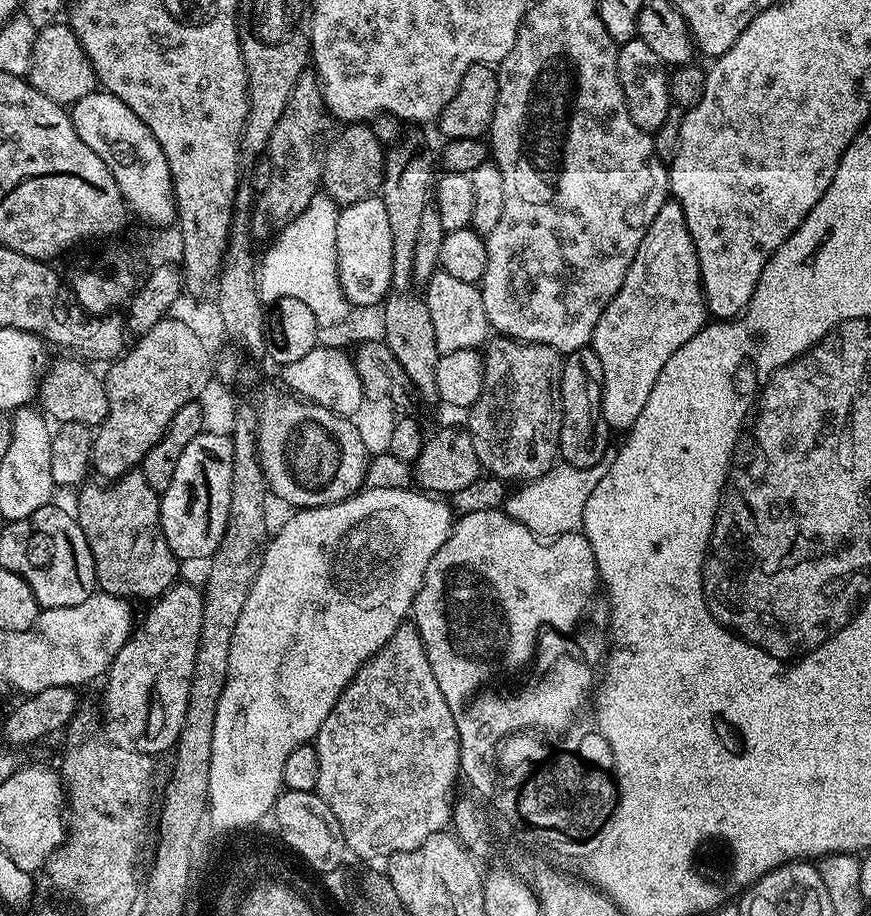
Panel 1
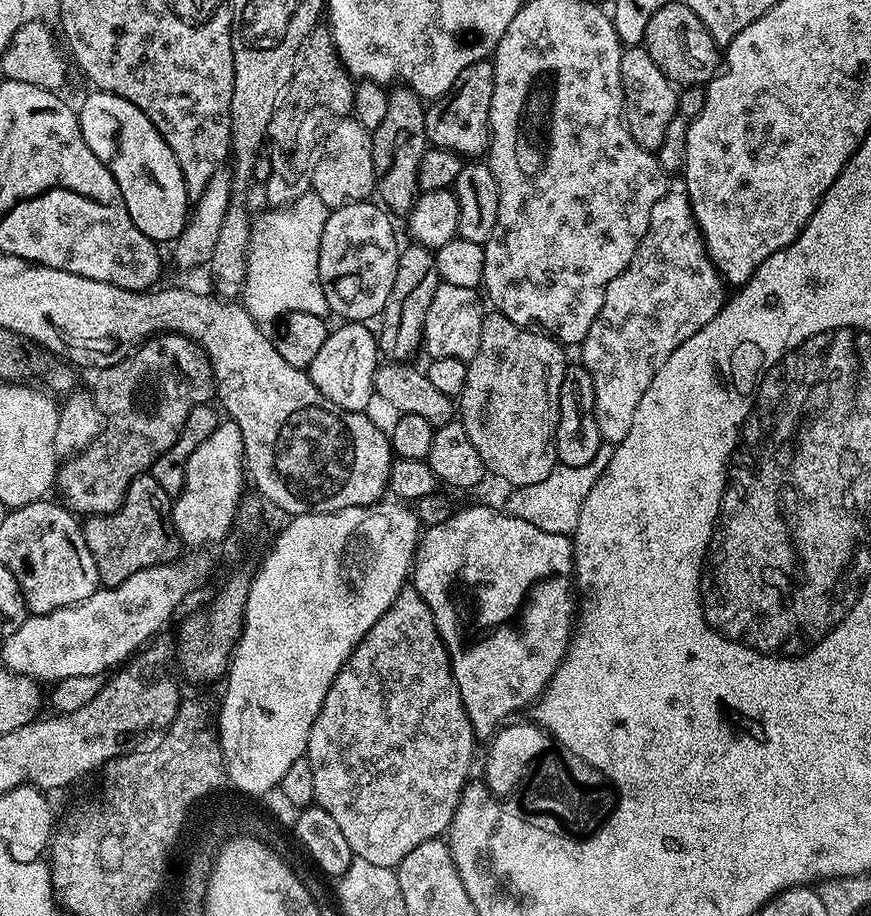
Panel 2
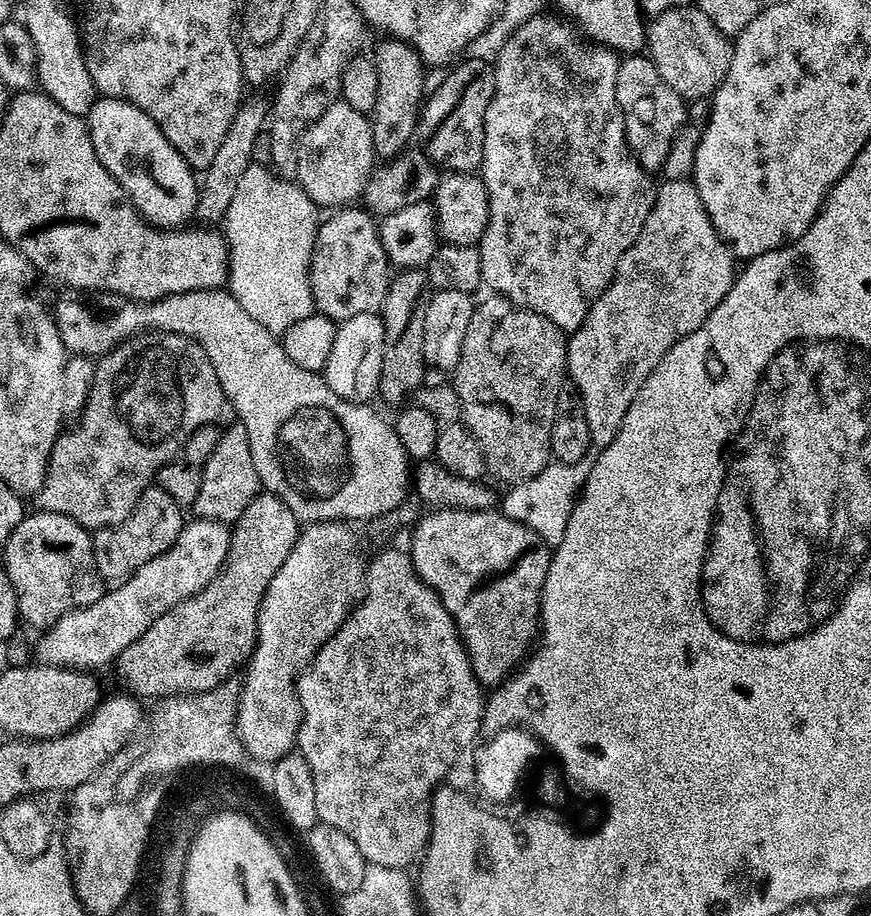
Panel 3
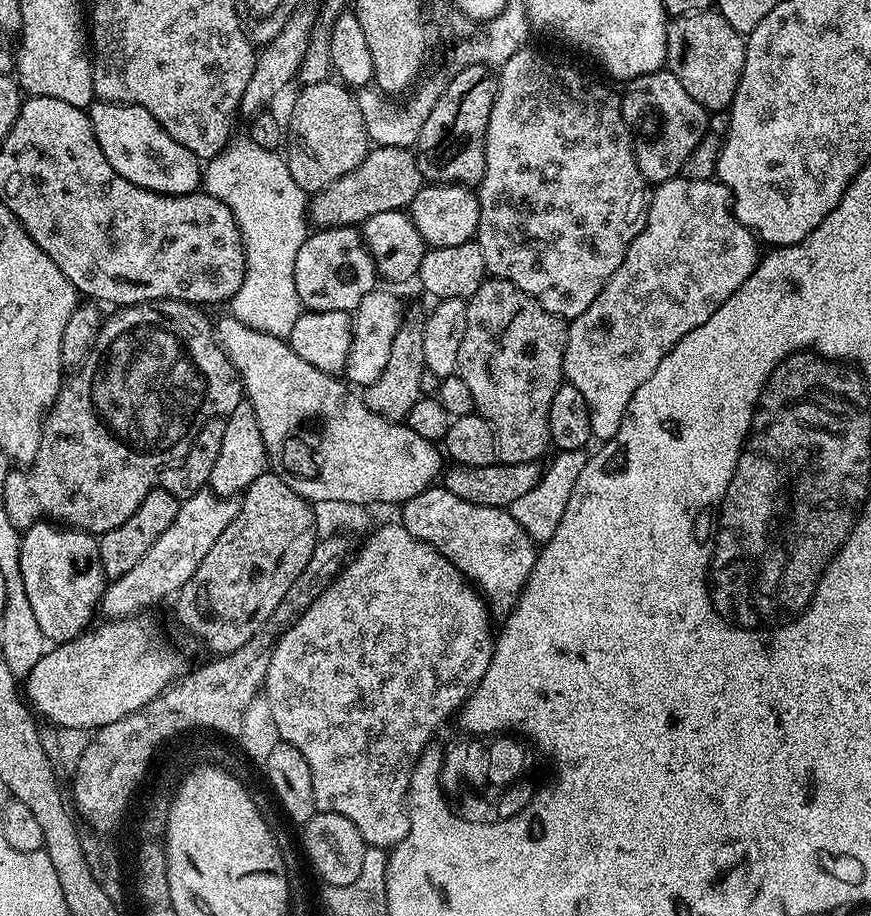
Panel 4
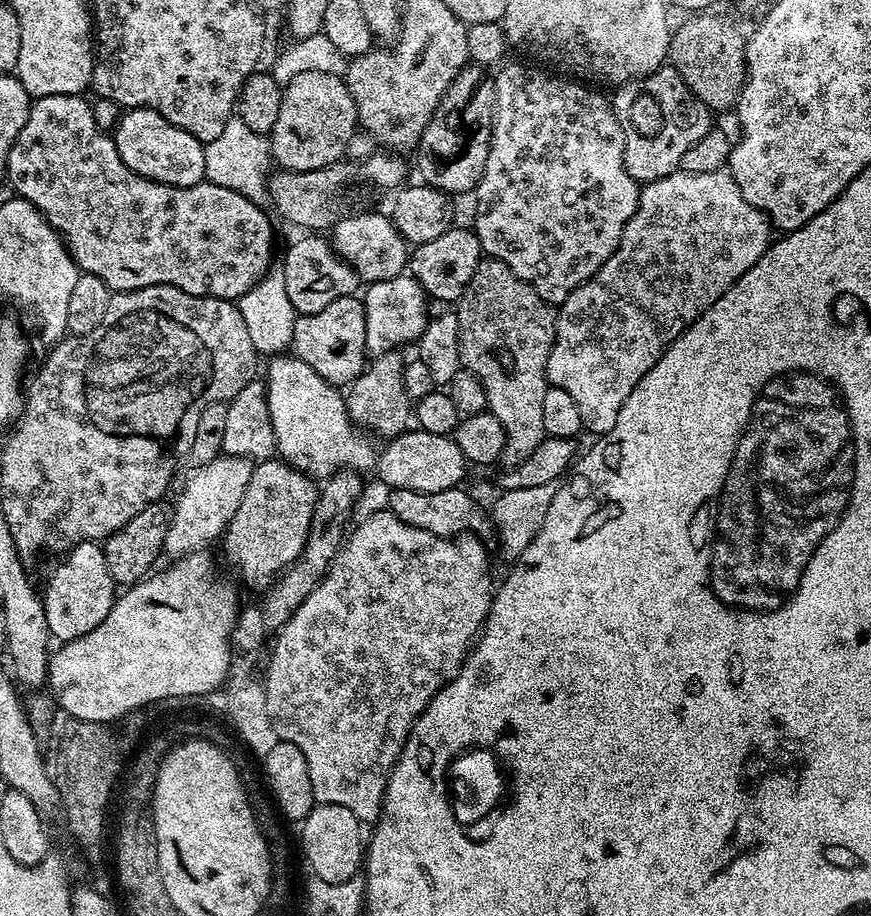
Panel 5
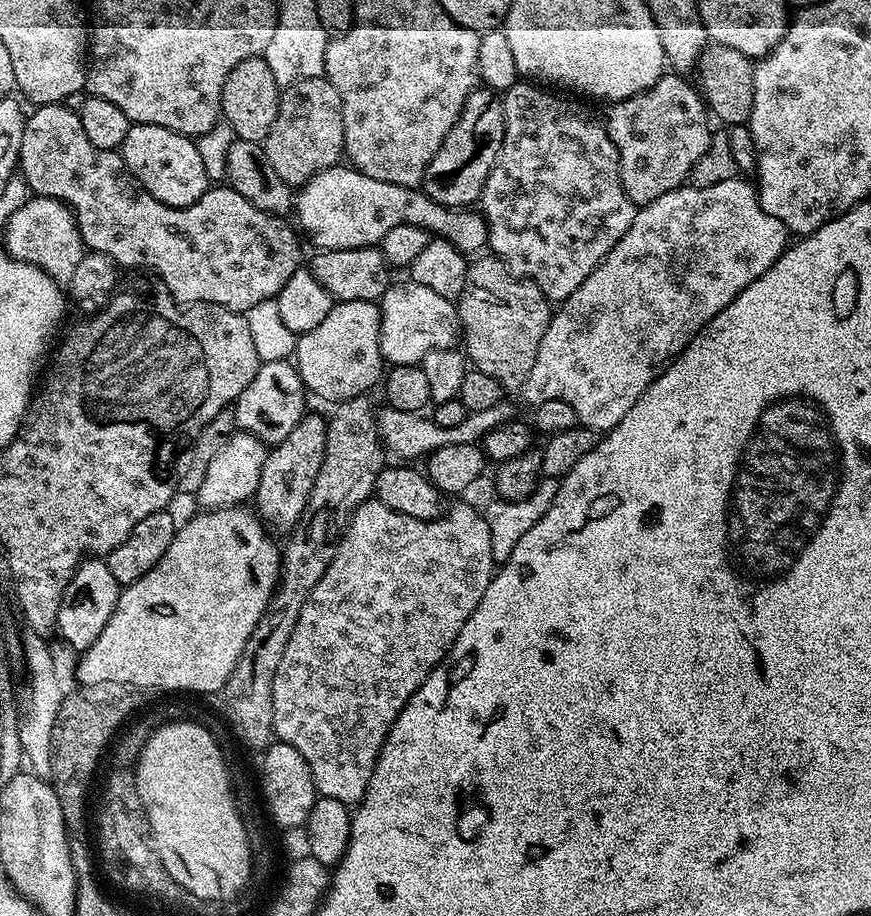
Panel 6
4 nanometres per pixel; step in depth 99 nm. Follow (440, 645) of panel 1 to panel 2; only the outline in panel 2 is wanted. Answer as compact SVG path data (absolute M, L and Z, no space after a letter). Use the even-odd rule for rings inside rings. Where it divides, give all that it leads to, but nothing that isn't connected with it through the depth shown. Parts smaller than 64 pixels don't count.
M463 508L453 512L446 522L438 522L438 526L427 529L421 535L410 573L411 587L416 589L426 606L430 606L438 635L444 632L444 624L452 624L452 616L460 616L460 604L464 604L464 616L468 616L468 620L496 624L496 620L504 620L504 616L508 616L508 612L520 604L524 588L528 588L536 576L556 572L556 568L574 568L569 537L546 534L546 530L538 530L538 526L530 526L530 522L509 516L504 510L495 512L492 508ZM444 600L452 600L452 604L456 604L456 612L452 612L452 608L444 612Z

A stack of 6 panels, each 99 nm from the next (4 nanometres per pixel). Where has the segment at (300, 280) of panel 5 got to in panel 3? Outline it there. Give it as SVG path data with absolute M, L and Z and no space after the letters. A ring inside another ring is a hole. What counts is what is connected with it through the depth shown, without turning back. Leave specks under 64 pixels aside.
M358 206L341 207L329 216L332 217L325 224L323 221L317 227L312 261L308 267L308 281L315 311L337 322L354 318L354 314L376 312L383 305L390 279L390 265L382 250L377 221L371 212Z

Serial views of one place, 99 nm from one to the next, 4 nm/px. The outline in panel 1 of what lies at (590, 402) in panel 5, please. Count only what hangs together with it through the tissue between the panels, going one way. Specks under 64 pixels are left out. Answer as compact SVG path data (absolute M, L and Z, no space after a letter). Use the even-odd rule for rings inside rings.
M669 198L654 214L654 222L650 222L618 294L594 326L590 347L602 362L602 414L609 429L617 428L624 434L638 422L638 414L642 414L642 406L646 406L646 398L650 398L650 390L654 390L670 354L678 346L686 346L705 323L698 254L682 206Z

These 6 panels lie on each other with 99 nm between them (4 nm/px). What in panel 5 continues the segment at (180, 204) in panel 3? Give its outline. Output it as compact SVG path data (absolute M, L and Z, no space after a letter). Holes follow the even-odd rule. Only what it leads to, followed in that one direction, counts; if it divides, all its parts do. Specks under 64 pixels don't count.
M133 108L125 111L123 115L124 117L116 124L114 139L118 154L130 171L143 176L145 180L169 184L172 188L189 188L204 180L204 145L199 140L186 134L181 128L176 129L174 125L167 124L159 114L148 108Z

